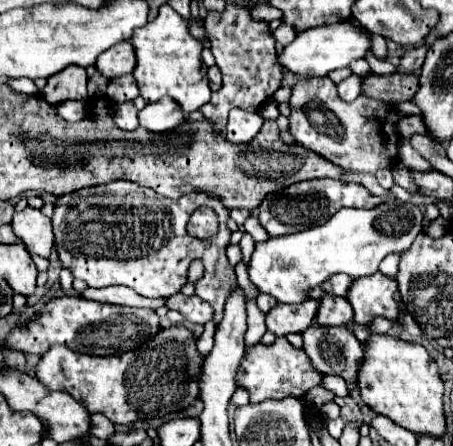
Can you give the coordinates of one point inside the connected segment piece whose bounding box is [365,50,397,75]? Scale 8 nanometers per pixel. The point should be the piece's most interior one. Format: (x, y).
(378, 67)

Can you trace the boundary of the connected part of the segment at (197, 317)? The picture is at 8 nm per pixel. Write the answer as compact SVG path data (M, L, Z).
M179 292L179 294L173 294L169 300L165 300L165 306L171 310L177 310L183 318L187 318L193 324L205 324L213 318L213 308L197 296L187 298Z

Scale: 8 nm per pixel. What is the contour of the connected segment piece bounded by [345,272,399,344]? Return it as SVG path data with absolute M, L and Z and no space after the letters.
M381 272L369 278L355 278L347 290L347 300L353 306L353 336L359 338L361 344L367 342L367 336L361 336L361 330L367 330L373 318L381 316L387 320L397 318L397 302L393 294L397 290L397 282L383 276Z

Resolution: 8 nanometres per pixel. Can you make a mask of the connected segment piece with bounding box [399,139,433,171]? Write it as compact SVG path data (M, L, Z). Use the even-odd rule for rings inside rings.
M404 139L399 147L399 158L408 169L419 171L433 170L431 165L425 160L410 144Z

